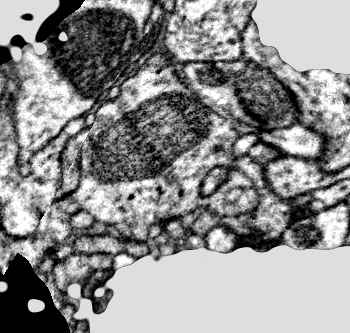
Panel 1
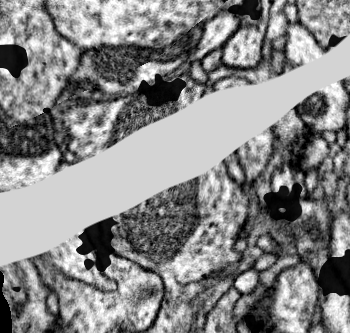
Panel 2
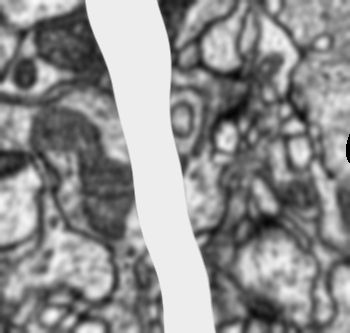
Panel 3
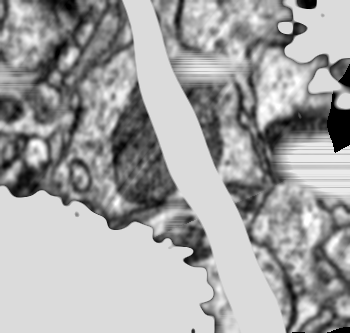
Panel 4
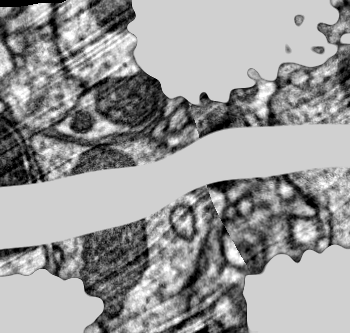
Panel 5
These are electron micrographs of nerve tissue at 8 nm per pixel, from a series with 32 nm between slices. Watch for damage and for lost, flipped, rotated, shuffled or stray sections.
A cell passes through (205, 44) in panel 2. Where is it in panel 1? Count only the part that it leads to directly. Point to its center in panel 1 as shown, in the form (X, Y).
(305, 143)

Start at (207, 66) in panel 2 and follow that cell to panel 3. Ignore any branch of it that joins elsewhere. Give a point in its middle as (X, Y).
(189, 56)

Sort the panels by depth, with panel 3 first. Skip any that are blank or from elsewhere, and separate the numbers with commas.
3, 5, 4, 1, 2

